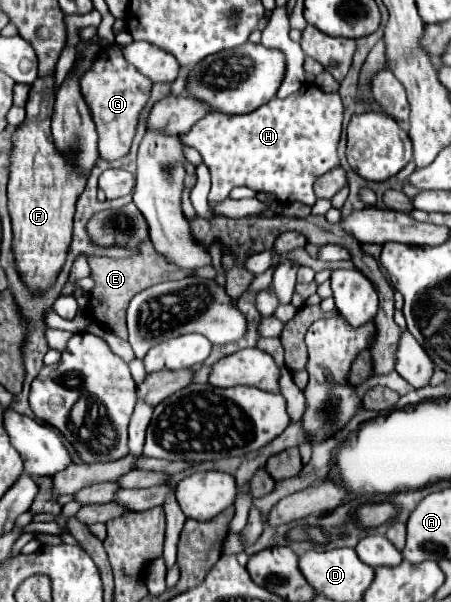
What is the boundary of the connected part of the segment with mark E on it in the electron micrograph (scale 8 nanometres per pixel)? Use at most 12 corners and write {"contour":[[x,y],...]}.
{"contour":[[151,239],[131,257],[89,255],[85,315],[127,339],[133,295],[185,271],[163,259]]}

